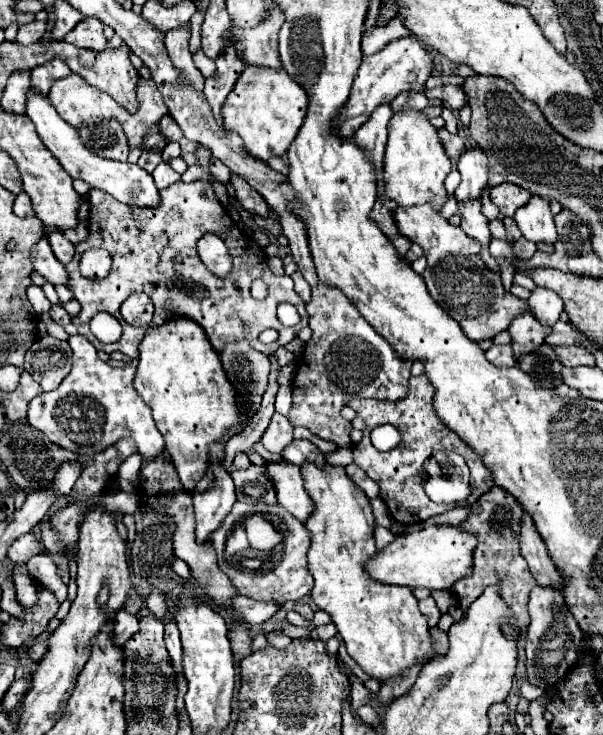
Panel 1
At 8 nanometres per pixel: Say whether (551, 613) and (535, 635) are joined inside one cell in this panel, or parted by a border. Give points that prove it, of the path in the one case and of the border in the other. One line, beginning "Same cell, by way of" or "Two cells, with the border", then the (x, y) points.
Same cell, by way of (540, 624)

